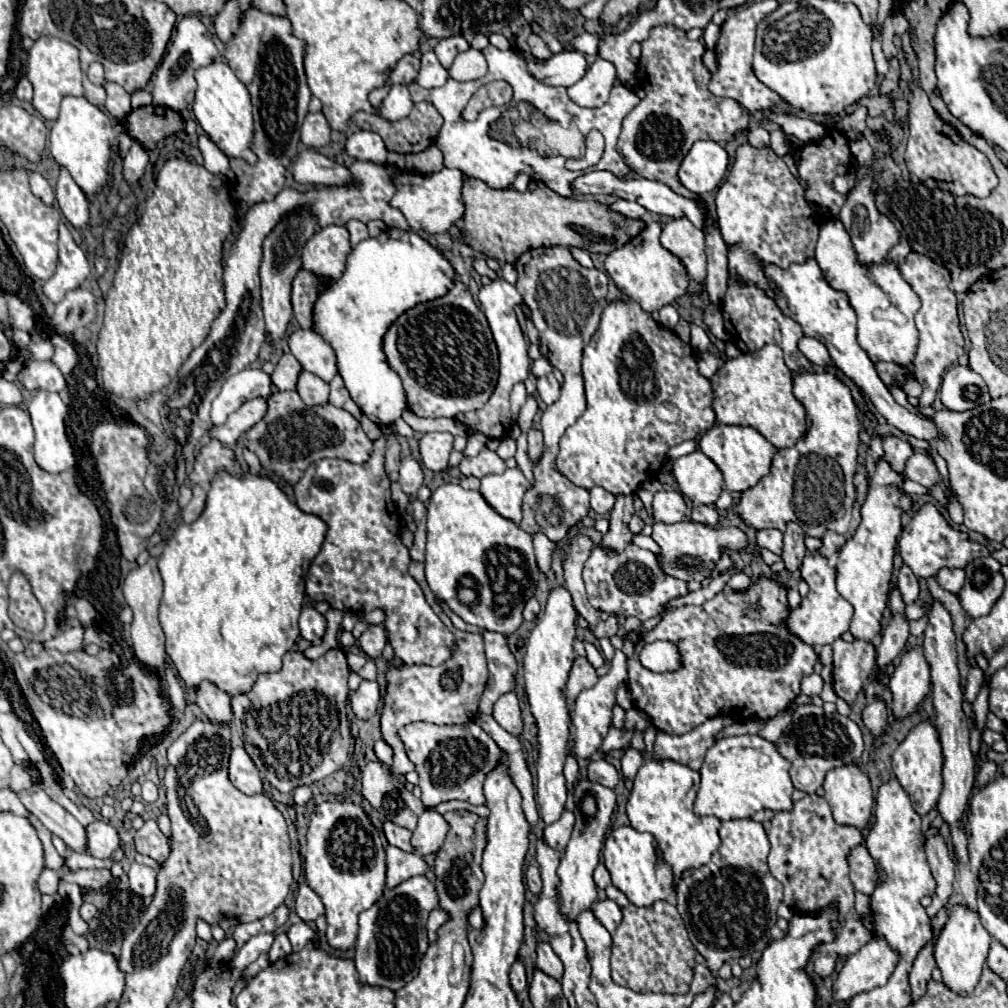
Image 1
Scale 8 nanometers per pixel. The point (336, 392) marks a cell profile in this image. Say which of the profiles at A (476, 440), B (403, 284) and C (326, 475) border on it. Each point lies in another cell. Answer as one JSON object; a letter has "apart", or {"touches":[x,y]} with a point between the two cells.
{"A":"apart","B":{"touches":[349,393]},"C":"apart"}

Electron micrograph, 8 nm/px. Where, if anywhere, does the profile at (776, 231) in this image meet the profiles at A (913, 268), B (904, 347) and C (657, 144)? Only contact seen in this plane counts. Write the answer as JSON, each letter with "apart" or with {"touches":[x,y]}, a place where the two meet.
{"A":"apart","B":{"touches":[817,239]},"C":{"touches":[726,249]}}

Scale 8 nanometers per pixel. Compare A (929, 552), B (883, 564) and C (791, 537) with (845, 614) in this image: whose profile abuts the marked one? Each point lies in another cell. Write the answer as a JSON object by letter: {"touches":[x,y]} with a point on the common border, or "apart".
{"A":"apart","B":{"touches":[844,598]},"C":{"touches":[802,560]}}

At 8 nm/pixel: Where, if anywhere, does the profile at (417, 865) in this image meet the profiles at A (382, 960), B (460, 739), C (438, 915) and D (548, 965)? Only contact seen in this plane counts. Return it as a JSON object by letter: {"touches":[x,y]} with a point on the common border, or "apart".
{"A":{"touches":[405,880]},"B":"apart","C":"apart","D":"apart"}

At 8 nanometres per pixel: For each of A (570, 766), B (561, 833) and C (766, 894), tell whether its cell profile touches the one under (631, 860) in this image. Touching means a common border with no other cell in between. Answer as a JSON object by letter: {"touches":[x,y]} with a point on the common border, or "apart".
{"A":"apart","B":"apart","C":{"touches":[674,890]}}

